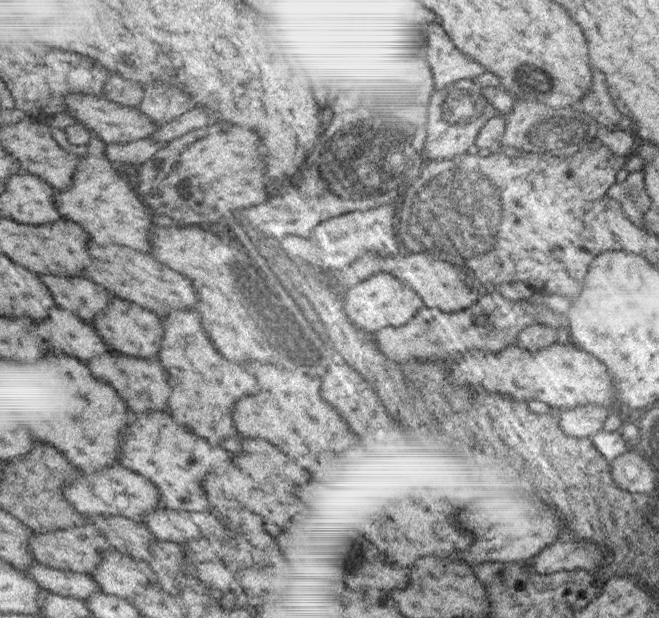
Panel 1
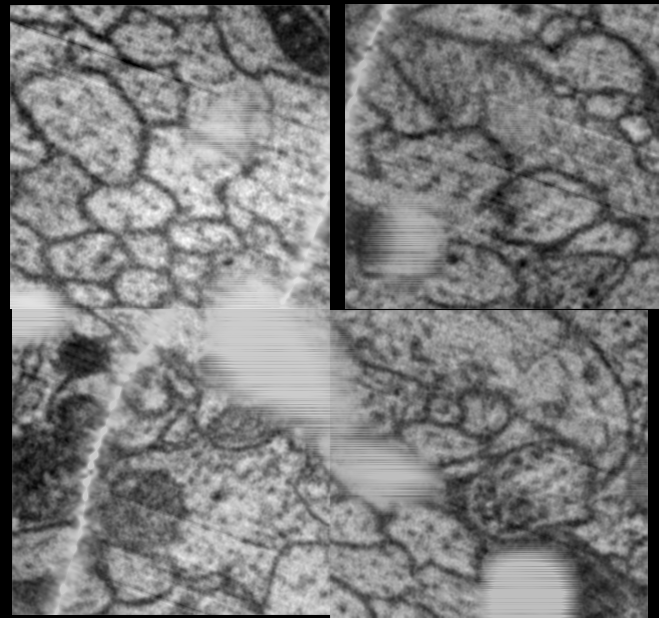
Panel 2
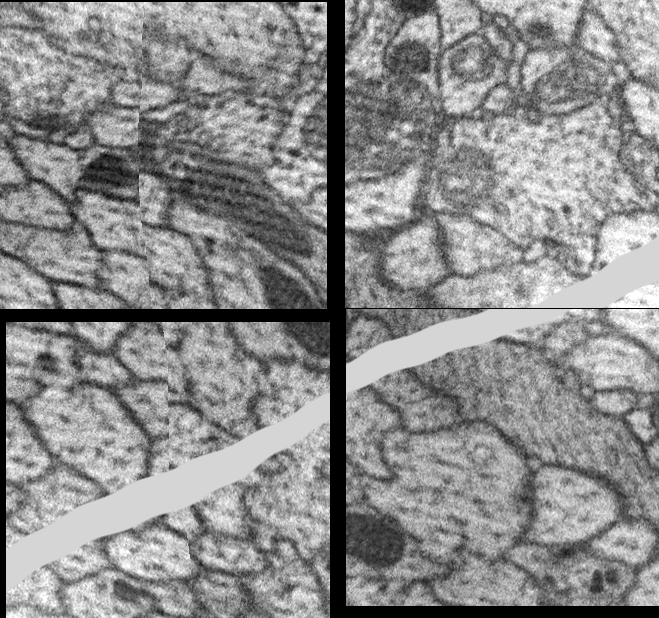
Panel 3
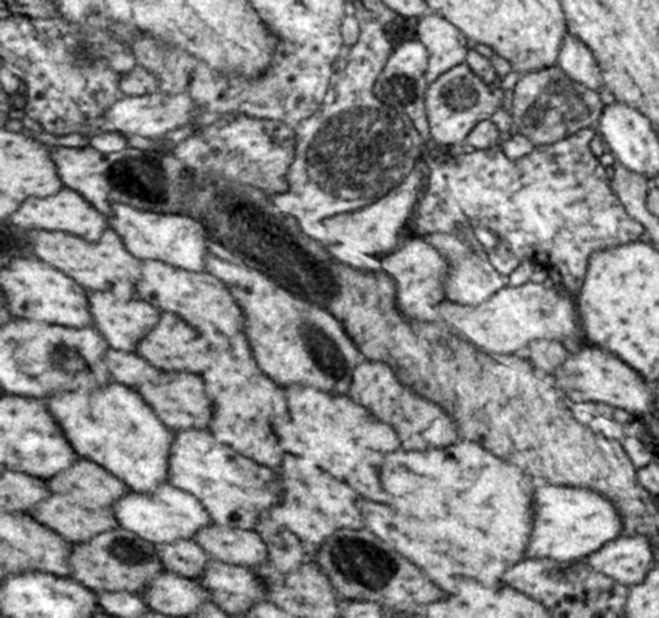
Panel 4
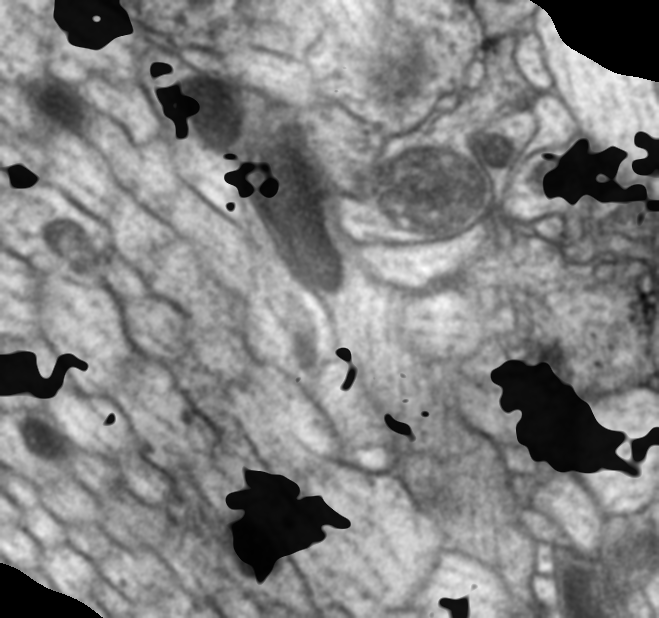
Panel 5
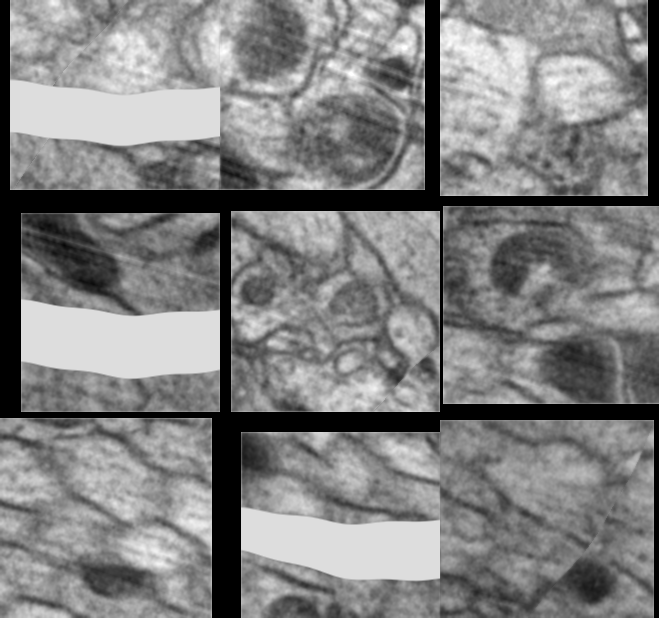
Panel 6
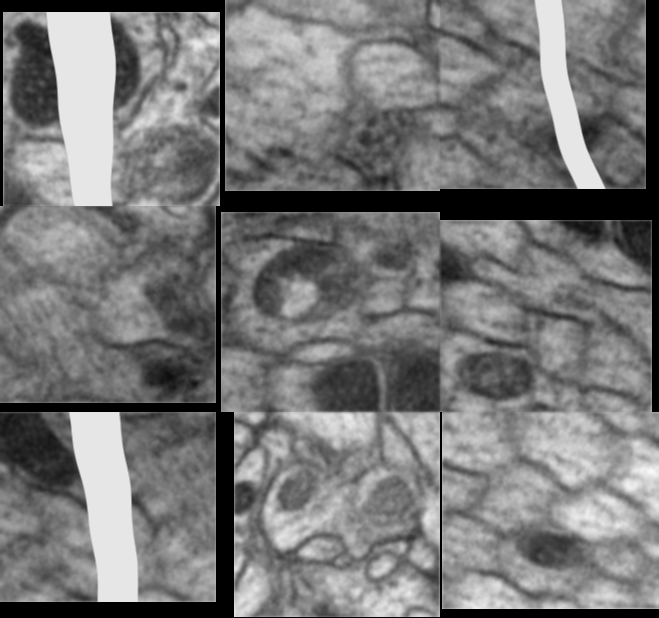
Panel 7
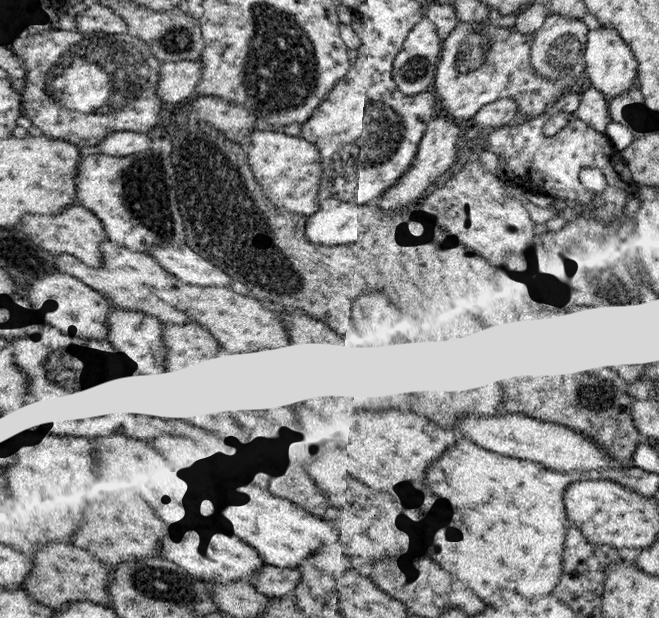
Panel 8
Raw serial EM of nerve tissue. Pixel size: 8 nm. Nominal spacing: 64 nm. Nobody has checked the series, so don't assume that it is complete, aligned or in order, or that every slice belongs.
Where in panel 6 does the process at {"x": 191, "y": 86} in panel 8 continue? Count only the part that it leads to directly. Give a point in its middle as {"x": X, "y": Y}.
{"x": 608, "y": 278}

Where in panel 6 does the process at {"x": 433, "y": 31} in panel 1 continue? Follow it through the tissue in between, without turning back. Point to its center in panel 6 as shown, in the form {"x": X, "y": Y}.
{"x": 242, "y": 247}

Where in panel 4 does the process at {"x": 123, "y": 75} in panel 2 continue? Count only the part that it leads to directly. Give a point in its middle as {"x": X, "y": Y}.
{"x": 180, "y": 399}

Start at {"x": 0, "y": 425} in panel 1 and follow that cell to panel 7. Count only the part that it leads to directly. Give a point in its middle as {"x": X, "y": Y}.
{"x": 472, "y": 435}

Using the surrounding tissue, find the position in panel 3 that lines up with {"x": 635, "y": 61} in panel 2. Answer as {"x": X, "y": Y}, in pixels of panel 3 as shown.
{"x": 636, "y": 358}

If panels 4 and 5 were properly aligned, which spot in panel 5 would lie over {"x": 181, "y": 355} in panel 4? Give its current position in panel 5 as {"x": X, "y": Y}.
{"x": 168, "y": 279}

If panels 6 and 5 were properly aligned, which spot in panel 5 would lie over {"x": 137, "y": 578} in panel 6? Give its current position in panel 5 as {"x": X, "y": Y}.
{"x": 72, "y": 453}

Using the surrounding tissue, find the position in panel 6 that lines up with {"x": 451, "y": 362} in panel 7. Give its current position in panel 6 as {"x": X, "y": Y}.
{"x": 267, "y": 602}

